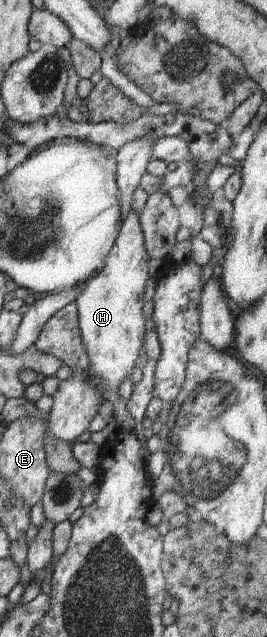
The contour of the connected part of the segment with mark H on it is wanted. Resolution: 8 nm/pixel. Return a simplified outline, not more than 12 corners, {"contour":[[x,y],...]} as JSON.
{"contour":[[139,215],[76,296],[102,389],[131,377],[150,277]]}

